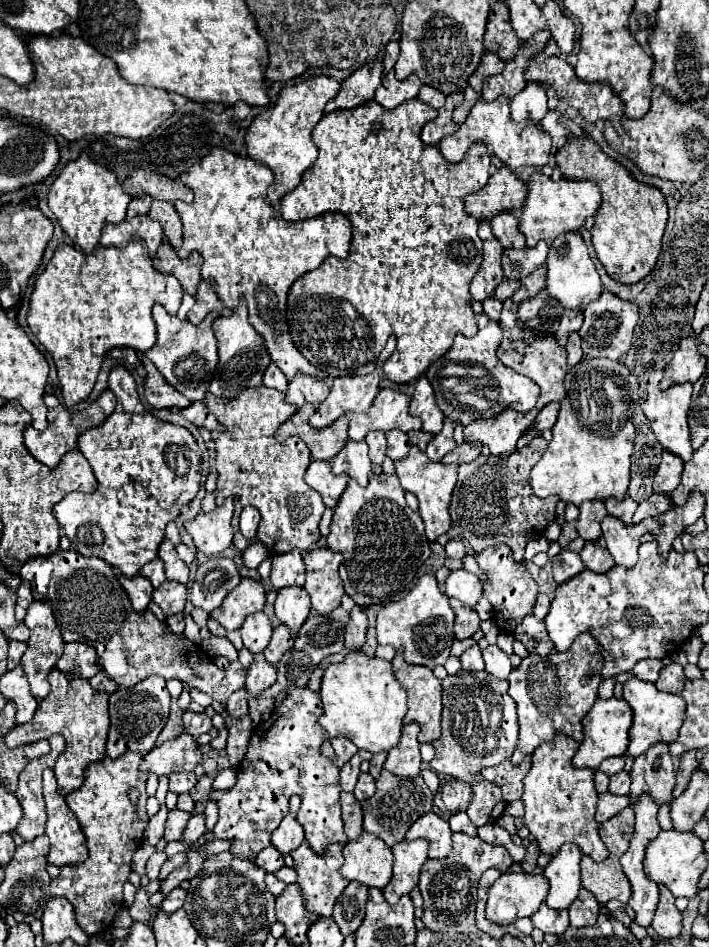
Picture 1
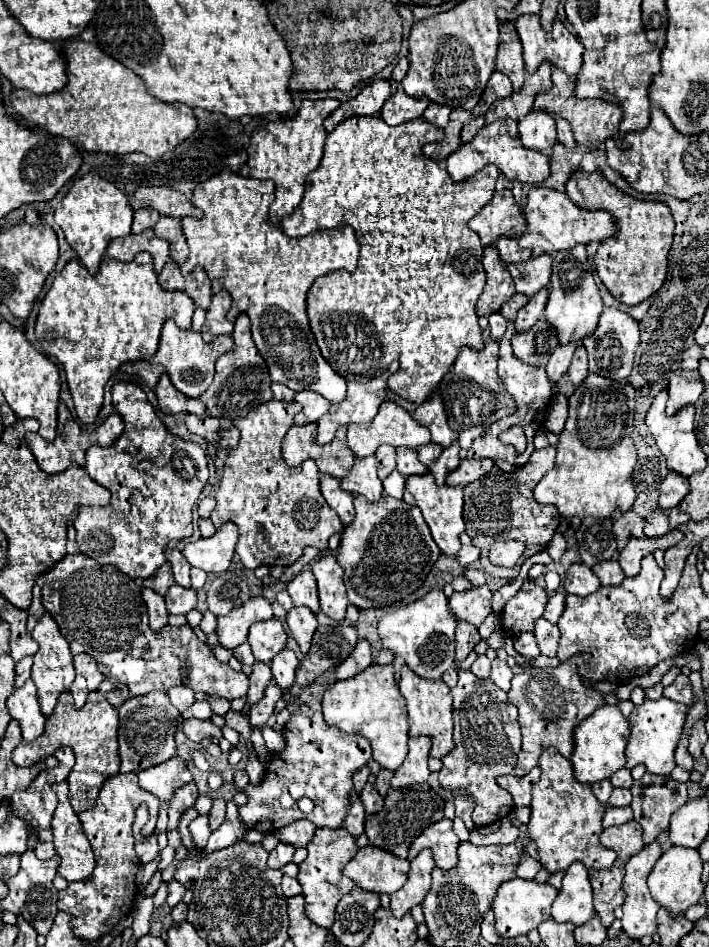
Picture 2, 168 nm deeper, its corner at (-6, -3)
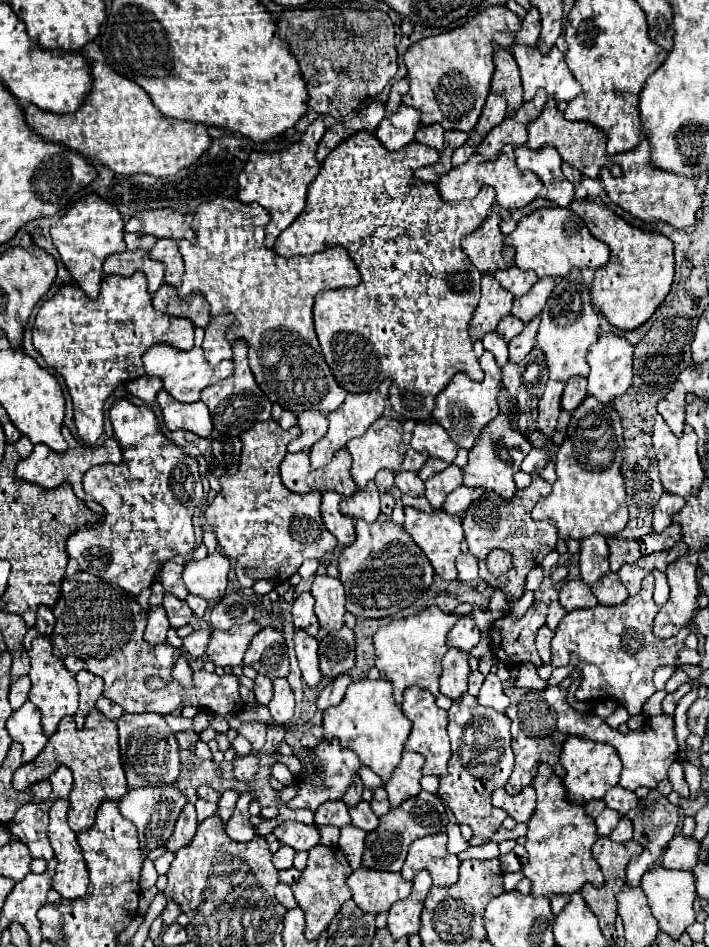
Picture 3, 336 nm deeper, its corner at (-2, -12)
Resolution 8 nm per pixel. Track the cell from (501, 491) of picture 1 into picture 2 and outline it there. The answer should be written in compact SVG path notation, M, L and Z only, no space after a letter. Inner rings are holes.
M545 447L545 449L533 451L529 463L523 467L517 467L513 473L505 473L495 467L489 475L485 475L483 479L477 479L465 487L463 517L465 517L465 525L467 525L467 535L473 539L473 545L481 549L481 559L479 559L481 567L487 573L491 573L493 577L503 577L507 581L513 581L519 573L521 563L527 557L545 551L547 545L551 543L551 537L555 535L555 531L559 527L559 515L553 505L541 505L533 499L533 487L541 481L541 477L547 471L553 469L553 463L555 463L555 447ZM497 539L519 539L525 543L527 549L513 569L497 569L495 565L489 563L487 553L489 553L489 547L493 545L493 541L497 541Z

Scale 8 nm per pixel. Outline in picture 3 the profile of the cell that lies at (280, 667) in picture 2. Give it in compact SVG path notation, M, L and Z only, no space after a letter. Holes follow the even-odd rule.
M275 678L273 680L273 698L269 702L269 710L275 722L287 724L293 716L295 700L293 700L293 690L287 682L287 678Z

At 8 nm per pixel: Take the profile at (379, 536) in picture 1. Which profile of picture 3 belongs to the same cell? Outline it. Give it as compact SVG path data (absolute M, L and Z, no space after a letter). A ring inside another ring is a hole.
M355 520L355 530L355 542L345 546L339 556L339 580L345 586L345 608L357 618L395 616L431 586L435 574L433 566L403 524L393 520L377 520L373 524Z

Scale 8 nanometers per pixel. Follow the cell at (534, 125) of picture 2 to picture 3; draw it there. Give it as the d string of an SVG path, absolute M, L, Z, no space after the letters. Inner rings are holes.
M549 144L541 146L539 150L531 150L527 146L515 146L515 158L521 170L531 170L541 178L541 182L547 188L545 196L551 202L565 208L573 200L575 196L573 184L563 176L561 156Z

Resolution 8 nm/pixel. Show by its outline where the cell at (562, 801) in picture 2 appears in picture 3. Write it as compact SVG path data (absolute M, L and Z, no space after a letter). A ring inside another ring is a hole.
M539 764L537 776L531 784L537 792L537 806L533 816L527 822L527 854L529 862L523 868L523 874L531 880L531 896L549 896L549 894L573 894L581 890L583 884L591 882L595 888L603 884L603 872L595 858L591 856L591 846L599 838L595 820L585 814L583 804L567 800L567 790L563 780L553 772L549 764Z

